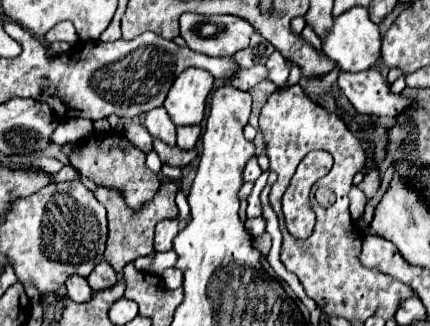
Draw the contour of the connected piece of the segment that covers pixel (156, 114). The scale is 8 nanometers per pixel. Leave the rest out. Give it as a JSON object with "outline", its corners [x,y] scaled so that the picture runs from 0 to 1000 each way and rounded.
{"outline":[[[358,331],[340,350],[340,368],[335,368],[344,405],[353,411],[353,423],[367,423],[395,448],[409,442],[409,387],[400,380],[391,344],[381,331]]]}

